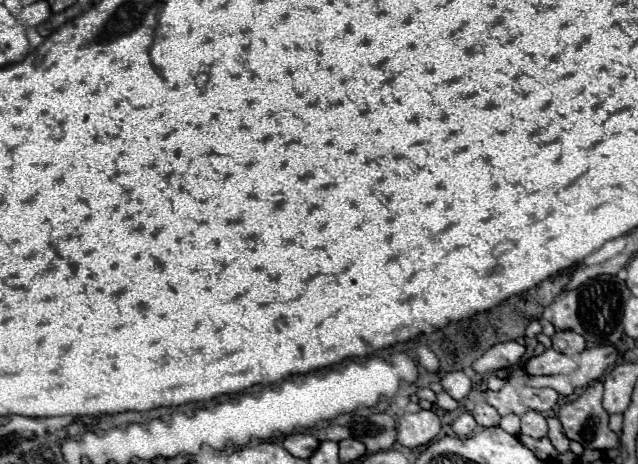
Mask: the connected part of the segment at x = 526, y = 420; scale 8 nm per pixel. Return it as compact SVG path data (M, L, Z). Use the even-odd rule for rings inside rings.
M528 410L522 416L522 434L528 434L532 438L546 438L548 436L548 426L546 426L546 418L540 412Z

